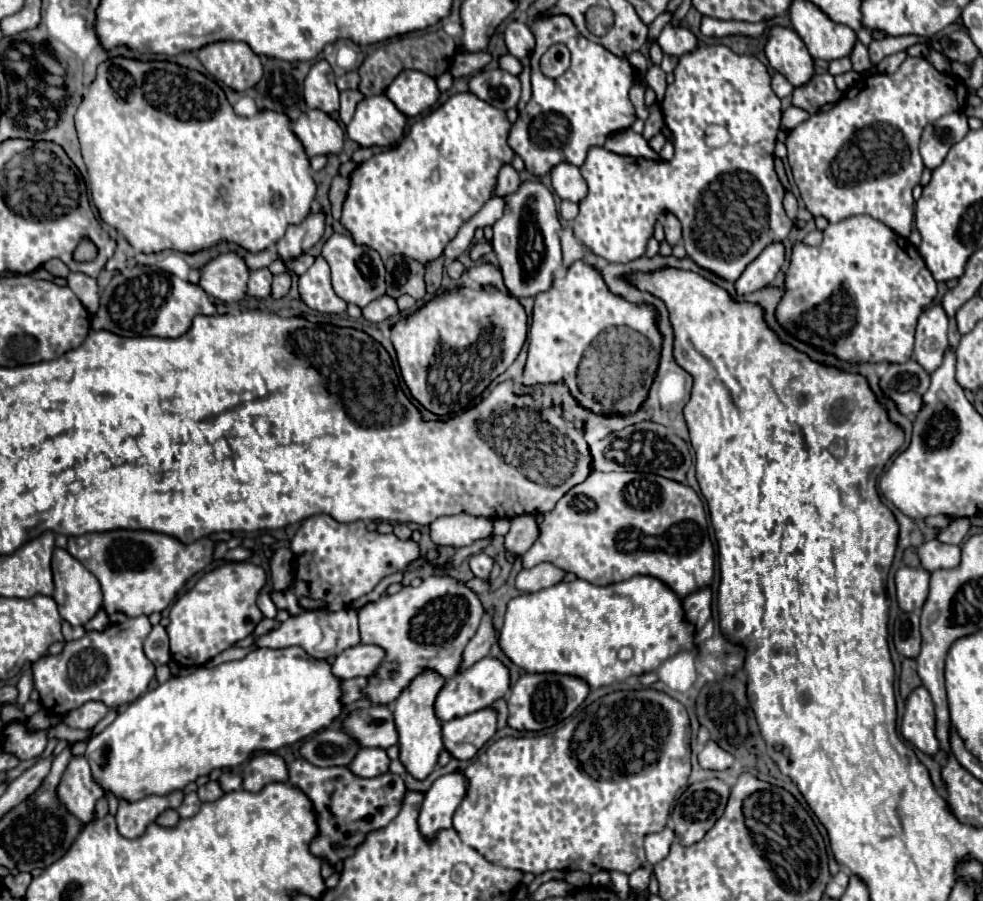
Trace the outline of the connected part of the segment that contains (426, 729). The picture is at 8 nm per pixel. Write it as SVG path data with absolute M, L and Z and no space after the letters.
M425 670L419 674L405 690L403 694L395 700L393 704L393 716L395 716L395 728L399 734L399 760L403 762L407 774L411 774L415 780L425 780L439 758L439 752L443 750L443 740L441 740L441 722L435 716L433 704L437 698L437 692L445 684L445 678L441 678L433 670Z

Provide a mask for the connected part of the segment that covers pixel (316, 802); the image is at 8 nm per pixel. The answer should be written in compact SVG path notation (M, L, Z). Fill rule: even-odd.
M303 758L291 762L289 784L295 788L301 786L299 790L311 800L317 816L317 836L311 840L309 850L331 866L353 856L367 834L385 828L399 814L407 792L401 776L391 772L375 778L359 778L349 768L317 768Z

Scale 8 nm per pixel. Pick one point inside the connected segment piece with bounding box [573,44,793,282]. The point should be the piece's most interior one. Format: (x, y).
(729, 201)

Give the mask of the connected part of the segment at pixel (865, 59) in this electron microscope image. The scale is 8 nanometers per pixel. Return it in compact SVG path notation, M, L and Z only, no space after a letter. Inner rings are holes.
M857 42L855 50L853 50L853 54L851 54L849 58L851 58L851 62L853 62L853 70L855 70L855 72L863 74L863 72L871 70L871 60L869 60L869 52L867 52L867 48L865 48L865 46L861 44L861 42Z

